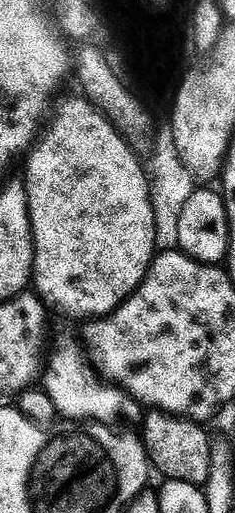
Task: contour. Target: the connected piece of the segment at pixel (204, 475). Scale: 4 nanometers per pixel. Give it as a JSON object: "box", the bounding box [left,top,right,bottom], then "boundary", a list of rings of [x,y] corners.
{"box":[145,410,214,488],"boundary":[[[152,410],[145,419],[145,455],[149,458],[152,470],[166,480],[183,481],[187,485],[204,488],[213,473],[214,440],[204,431],[202,424],[184,417],[167,415]]]}

